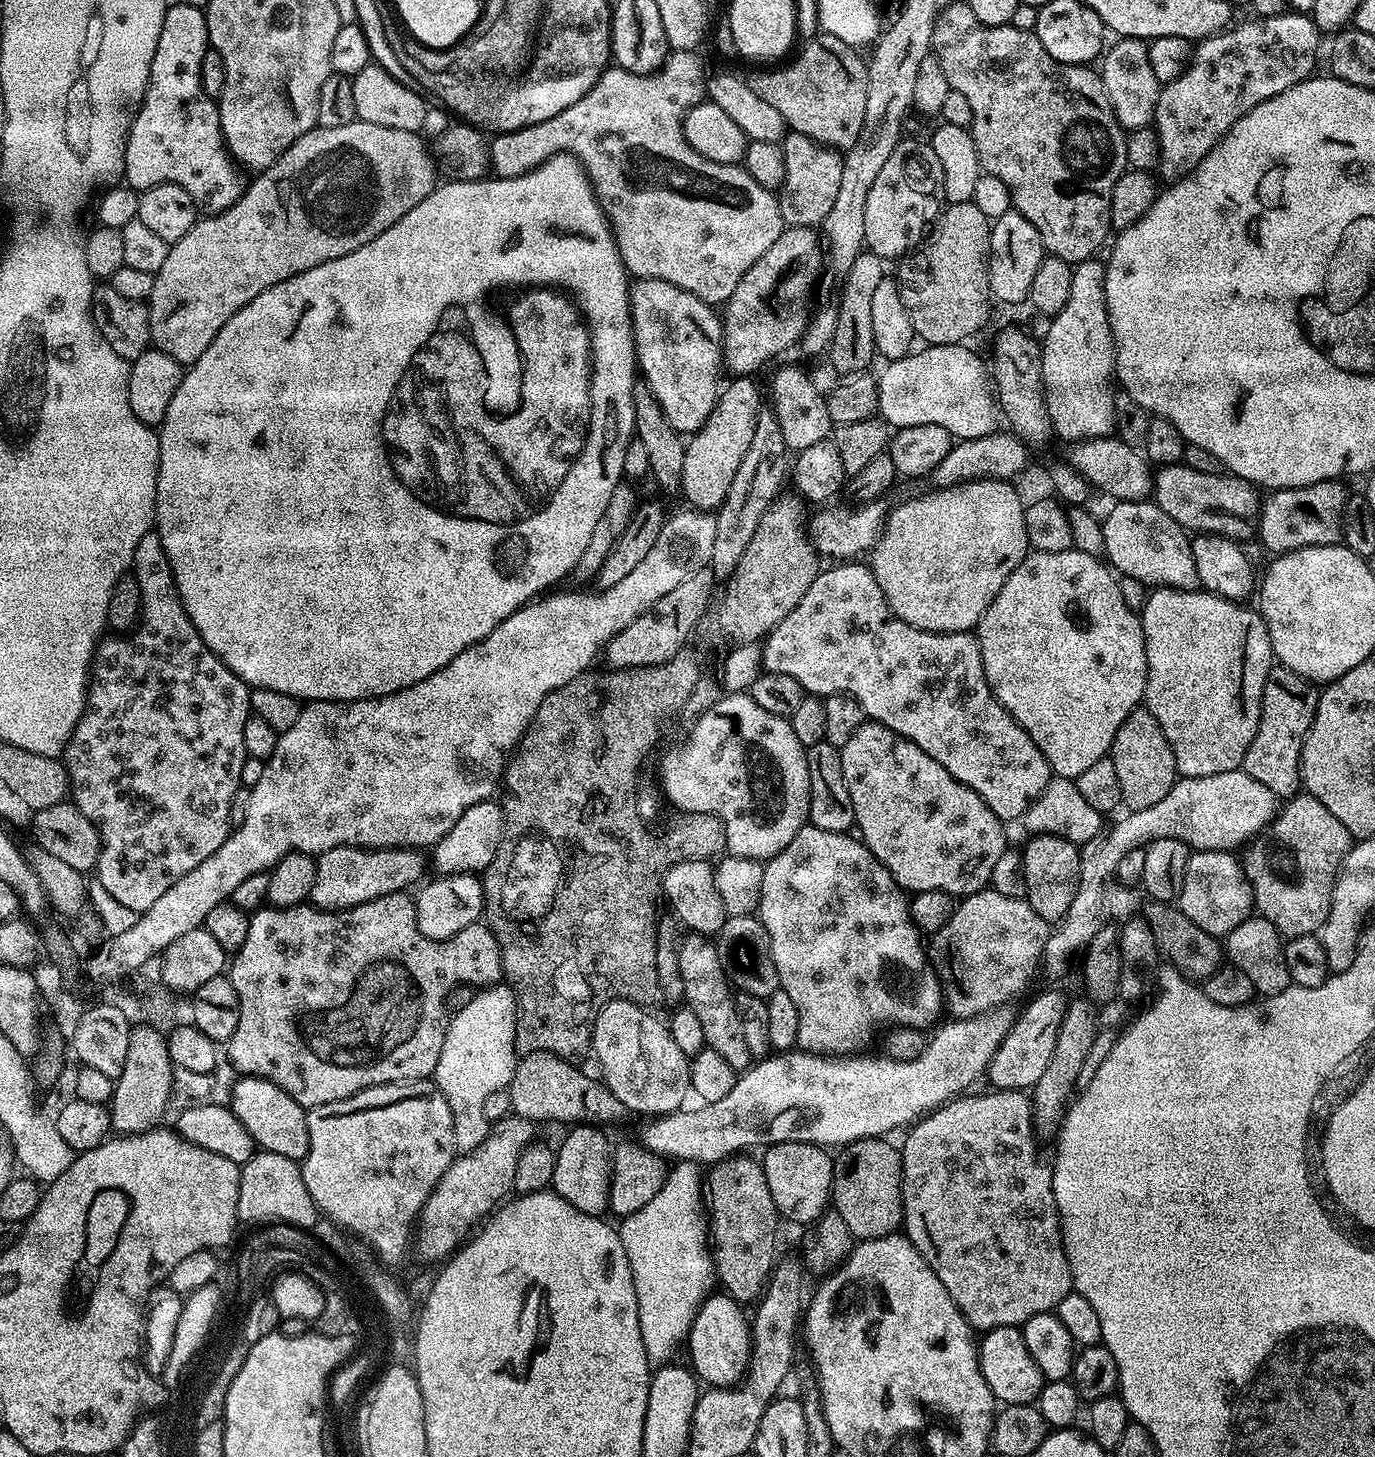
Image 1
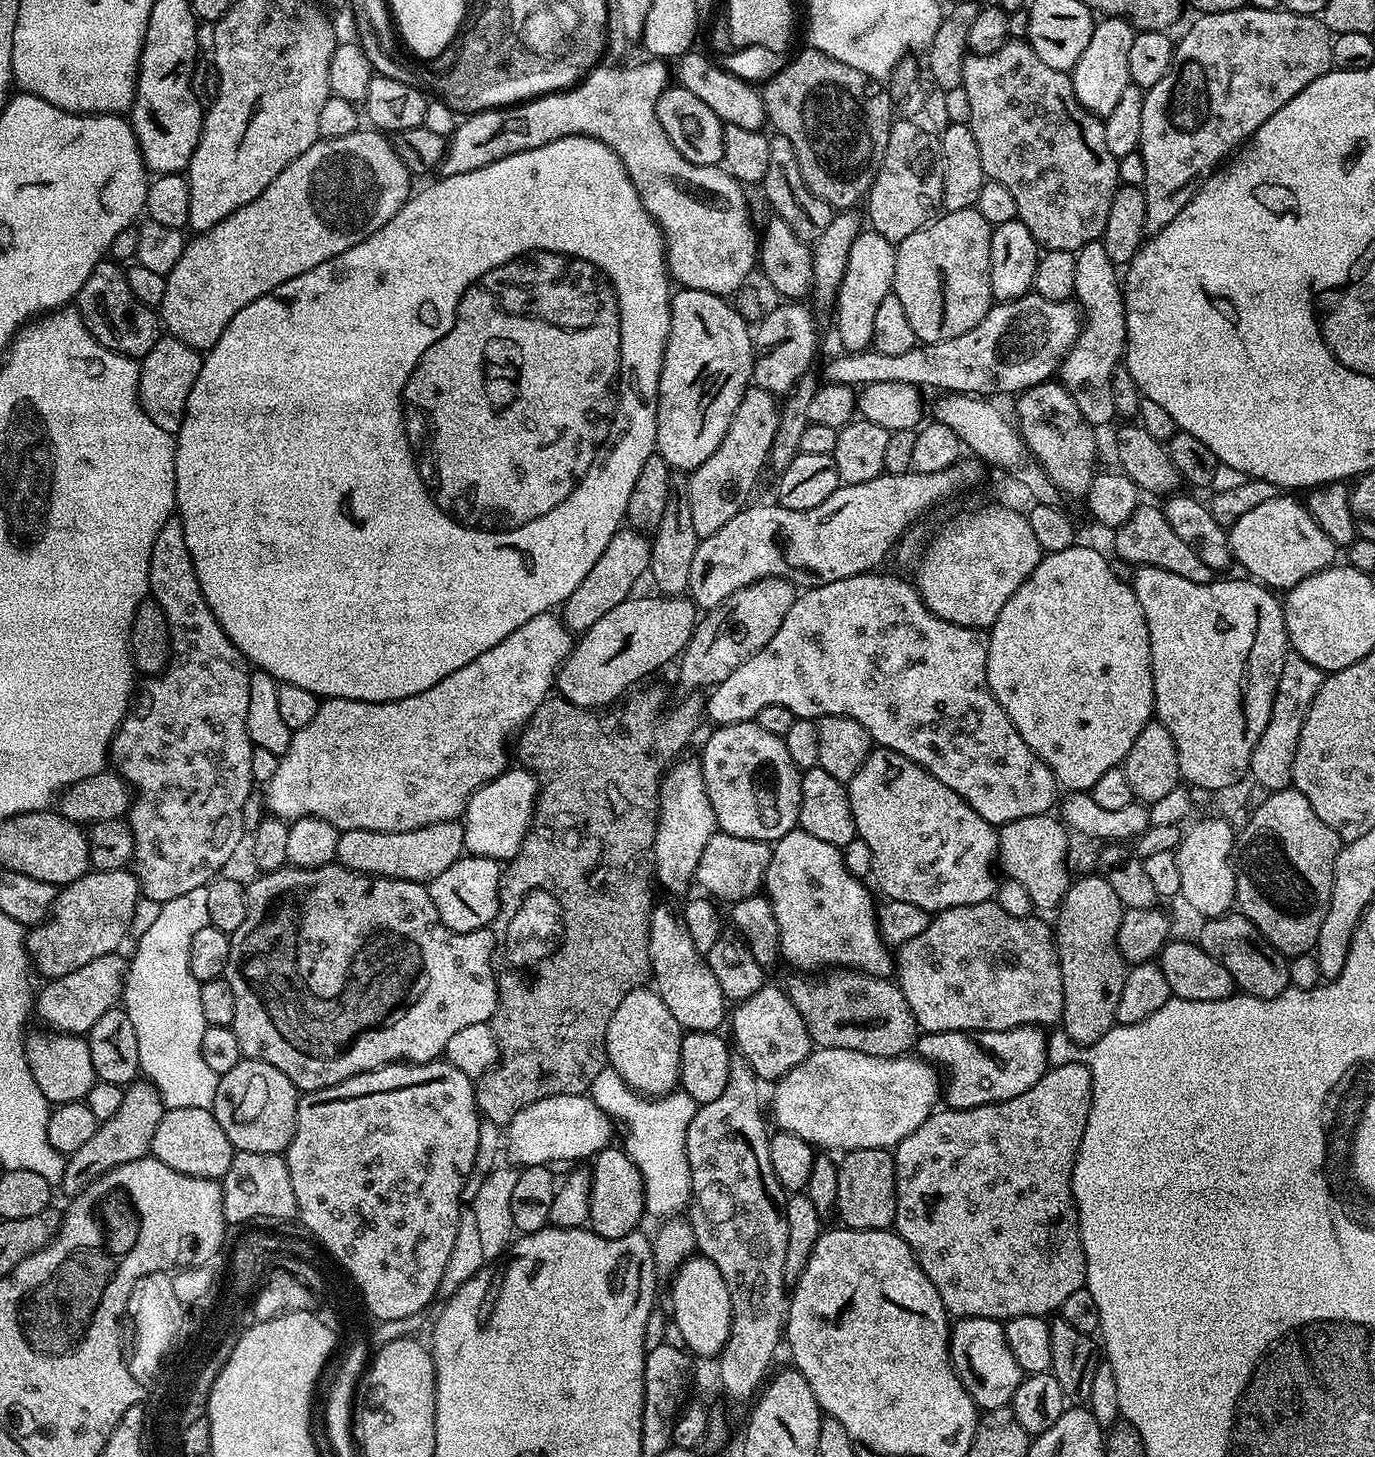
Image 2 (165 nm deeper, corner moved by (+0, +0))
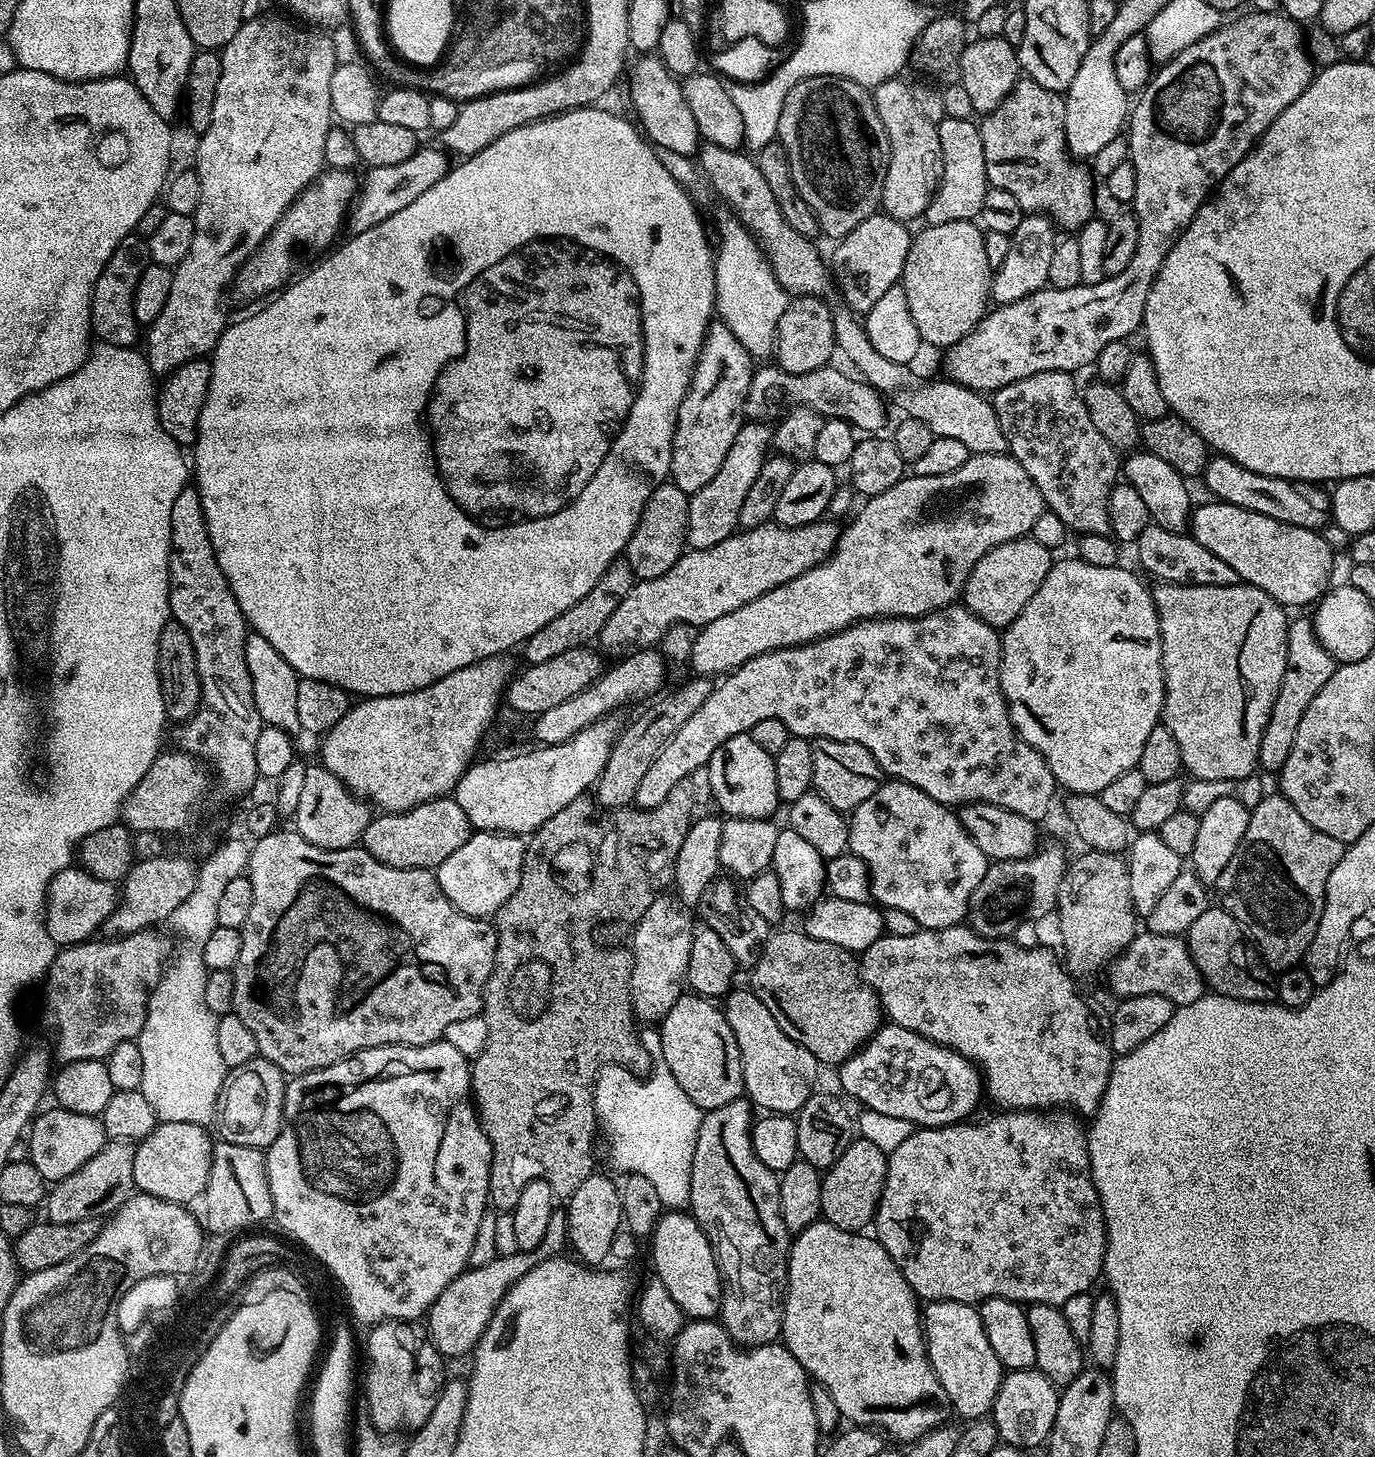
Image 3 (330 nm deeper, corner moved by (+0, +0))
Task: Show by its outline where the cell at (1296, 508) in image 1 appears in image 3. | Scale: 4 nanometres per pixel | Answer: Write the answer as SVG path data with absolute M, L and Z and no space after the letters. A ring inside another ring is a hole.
M1197 503L1191 509L1190 535L1199 544L1206 546L1206 550L1218 554L1222 562L1227 562L1237 572L1243 583L1253 584L1255 588L1270 594L1270 598L1274 598L1281 606L1287 606L1289 609L1300 608L1303 604L1315 605L1328 591L1330 587L1328 575L1332 572L1334 551L1323 540L1317 529L1303 528L1274 518L1266 518L1266 514L1254 514L1233 504L1211 503L1200 505Z

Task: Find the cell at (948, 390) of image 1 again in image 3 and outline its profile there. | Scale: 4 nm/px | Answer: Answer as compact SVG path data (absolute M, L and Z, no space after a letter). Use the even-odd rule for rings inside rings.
M770 364L757 367L744 397L744 414L754 422L766 422L779 417L787 408L808 407L825 419L839 419L851 424L864 434L876 434L886 422L886 406L883 395L859 378L849 378L832 364L808 371L806 374L790 374L779 366Z

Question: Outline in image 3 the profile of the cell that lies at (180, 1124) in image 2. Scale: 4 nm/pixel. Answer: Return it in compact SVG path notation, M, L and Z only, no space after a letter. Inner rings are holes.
M194 1122L157 1123L155 1130L146 1139L136 1144L135 1191L157 1196L171 1204L188 1206L191 1200L199 1201L210 1178L214 1140L208 1137L208 1131L205 1125Z

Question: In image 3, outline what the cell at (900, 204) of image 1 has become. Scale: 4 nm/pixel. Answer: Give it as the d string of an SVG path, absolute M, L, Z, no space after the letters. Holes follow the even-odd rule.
M904 78L887 80L871 89L872 101L882 118L888 139L888 169L882 186L880 208L883 215L896 220L920 220L930 206L942 174L942 142L938 142L937 121L920 109L916 96Z

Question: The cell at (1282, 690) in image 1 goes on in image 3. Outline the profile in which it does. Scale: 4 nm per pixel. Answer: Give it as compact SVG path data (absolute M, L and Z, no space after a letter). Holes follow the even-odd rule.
M1306 615L1289 619L1286 634L1286 670L1282 674L1282 682L1278 686L1278 694L1274 698L1274 706L1270 710L1270 718L1266 722L1266 730L1262 734L1262 742L1258 746L1258 764L1261 769L1272 774L1279 773L1280 768L1290 755L1290 746L1294 746L1294 737L1298 735L1298 722L1302 722L1302 714L1306 714L1306 706L1310 706L1310 698L1326 686L1330 674L1338 667L1338 662L1318 642L1318 634L1314 630L1311 619Z

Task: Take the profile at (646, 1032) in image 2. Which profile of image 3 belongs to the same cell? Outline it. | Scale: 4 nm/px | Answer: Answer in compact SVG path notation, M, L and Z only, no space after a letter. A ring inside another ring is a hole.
M662 894L650 902L650 910L635 921L636 929L632 932L632 1011L641 1021L648 1020L644 1022L663 1020L670 1006L686 992L694 923L688 917L689 909L679 899L669 896Z

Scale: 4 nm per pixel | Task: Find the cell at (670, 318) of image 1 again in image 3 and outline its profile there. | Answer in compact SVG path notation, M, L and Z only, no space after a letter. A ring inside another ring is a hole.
M709 324L688 393L686 398L682 398L682 406L678 406L670 480L680 490L689 494L702 490L702 486L706 486L706 482L718 474L730 446L734 446L734 438L738 438L738 430L746 422L744 397L753 371L754 357L744 349L742 342L738 342L738 338L734 338L724 324Z

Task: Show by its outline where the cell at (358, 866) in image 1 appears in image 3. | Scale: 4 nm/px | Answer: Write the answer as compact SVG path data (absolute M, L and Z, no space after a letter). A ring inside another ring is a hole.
M439 796L437 800L422 802L405 812L386 812L373 815L372 821L368 823L362 834L360 844L374 858L378 858L378 862L382 862L386 866L435 870L440 867L442 862L446 862L446 858L450 858L450 854L454 854L454 850L466 846L473 831L472 823L468 821L466 814L462 814L462 806L458 806L458 802L454 798Z

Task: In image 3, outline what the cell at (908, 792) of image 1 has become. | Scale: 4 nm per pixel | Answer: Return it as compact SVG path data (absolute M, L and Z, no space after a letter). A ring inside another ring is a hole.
M893 779L881 783L880 788L874 790L874 794L870 794L870 798L866 798L866 802L862 802L857 808L852 809L850 823L848 825L848 846L850 852L860 858L868 867L871 899L881 909L889 910L888 908L893 908L894 911L901 912L904 916L909 916L916 923L913 925L919 926L921 929L949 928L950 926L961 923L968 915L970 898L974 894L974 890L978 890L978 882L982 882L982 878L986 874L990 863L988 856L982 854L982 850L974 842L974 838L962 826L959 815L949 805L939 804L934 798L930 798L930 794L918 790L913 784L907 784L901 780Z

